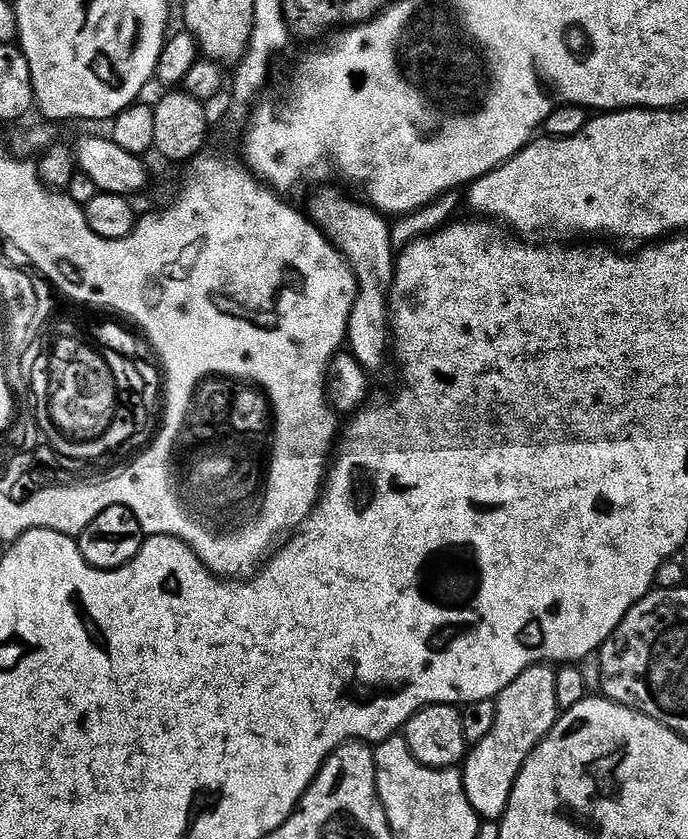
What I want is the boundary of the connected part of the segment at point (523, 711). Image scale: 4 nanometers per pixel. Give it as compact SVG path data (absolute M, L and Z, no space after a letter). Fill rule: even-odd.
M547 663L535 664L533 668L527 668L522 674L518 674L518 678L514 678L514 682L510 682L510 686L506 686L506 690L500 692L495 702L498 718L494 718L494 730L490 730L490 734L486 734L482 742L475 744L462 765L464 789L470 798L470 806L474 806L476 813L488 822L499 821L504 815L518 774L524 768L532 751L548 737L548 732L562 715L562 710L558 706L556 668Z

